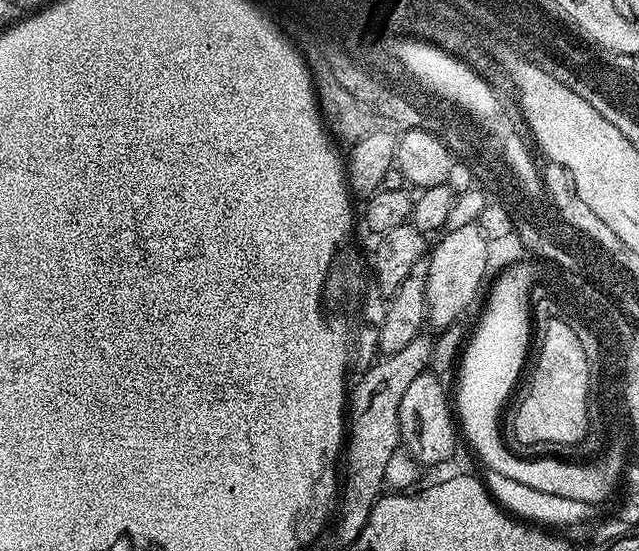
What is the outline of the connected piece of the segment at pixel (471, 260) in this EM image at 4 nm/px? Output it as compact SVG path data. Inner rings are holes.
M480 223L458 224L450 227L445 234L446 236L434 248L432 245L431 251L427 256L429 269L424 269L423 272L425 278L425 318L428 327L431 326L435 328L434 330L442 330L448 327L449 324L460 321L465 316L463 314L468 310L469 303L476 298L477 291L481 288L481 279L486 279L487 276L488 240Z

